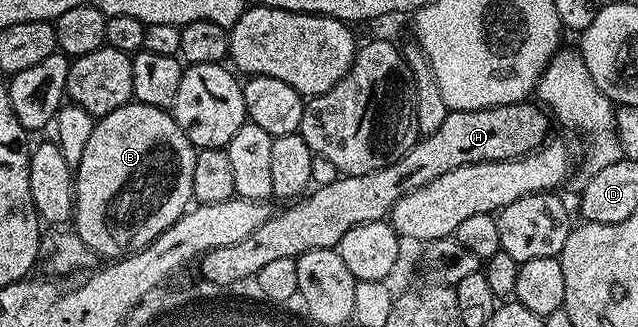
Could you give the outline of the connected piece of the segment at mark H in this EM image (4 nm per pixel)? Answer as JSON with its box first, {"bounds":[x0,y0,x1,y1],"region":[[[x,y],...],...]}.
{"bounds":[241,103,551,272],"region":[[[531,103],[493,104],[490,108],[466,112],[449,111],[439,130],[422,135],[411,150],[407,150],[407,154],[394,164],[383,166],[383,170],[371,170],[371,174],[341,174],[335,182],[331,182],[331,186],[314,187],[308,194],[284,207],[287,209],[283,212],[276,211],[270,215],[263,226],[241,240],[247,250],[253,252],[253,269],[259,272],[267,262],[296,258],[307,250],[336,248],[351,226],[386,219],[399,198],[411,194],[411,190],[419,186],[427,186],[427,182],[435,182],[435,178],[459,166],[514,160],[528,152],[536,152],[550,139],[551,116],[544,107]]]}

